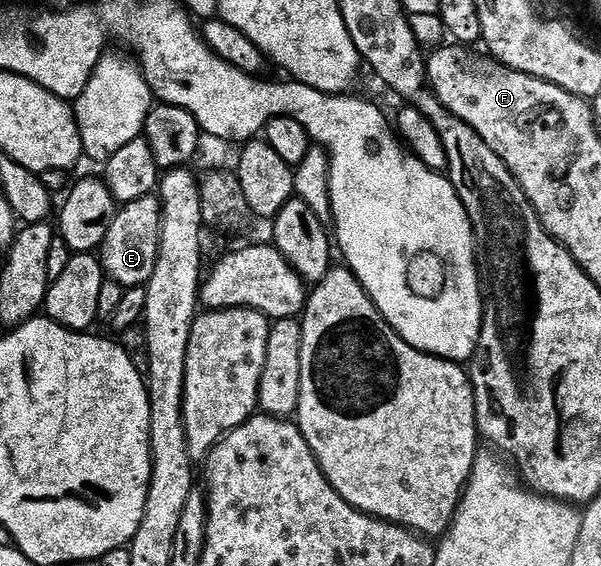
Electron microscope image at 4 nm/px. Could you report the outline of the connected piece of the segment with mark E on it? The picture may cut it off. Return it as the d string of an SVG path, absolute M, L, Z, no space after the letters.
M156 195L144 196L130 204L120 205L117 217L107 230L107 238L99 249L99 259L106 277L119 282L126 290L148 284L151 274L155 274L160 241L161 202Z

